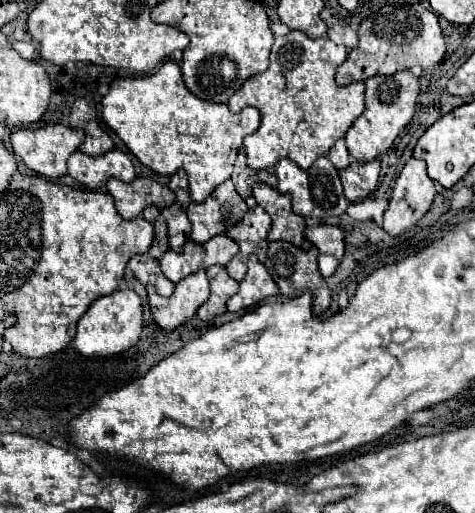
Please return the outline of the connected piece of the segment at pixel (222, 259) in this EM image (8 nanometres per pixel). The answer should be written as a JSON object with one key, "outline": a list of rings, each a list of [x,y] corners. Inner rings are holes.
{"outline":[[[222,233],[218,237],[212,237],[206,245],[194,245],[192,241],[188,241],[182,253],[174,253],[172,249],[168,249],[160,261],[160,267],[162,273],[172,283],[178,283],[180,279],[200,269],[208,269],[212,265],[226,267],[236,253],[238,253],[238,245],[228,235]]]}

